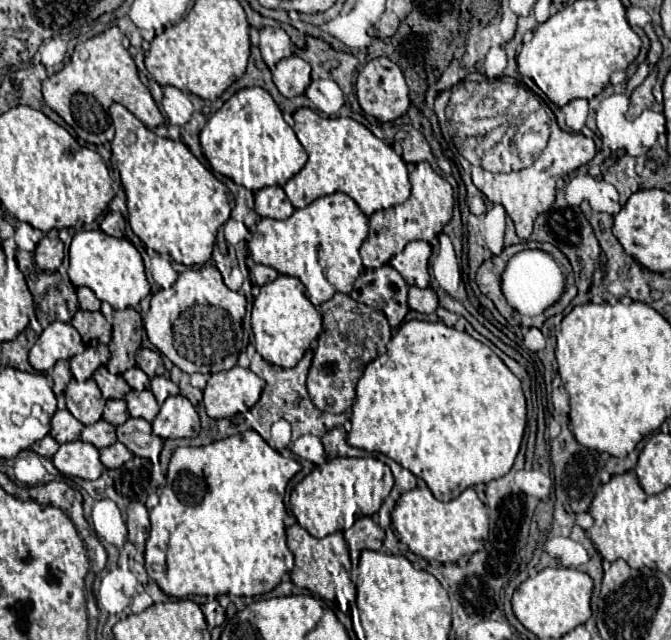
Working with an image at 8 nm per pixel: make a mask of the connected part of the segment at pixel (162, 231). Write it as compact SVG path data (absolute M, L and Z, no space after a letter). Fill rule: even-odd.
M125 106L109 108L115 138L111 142L111 163L121 174L127 194L128 224L147 248L169 254L187 268L203 266L213 252L215 236L231 214L231 192L209 172L183 142L159 138L135 118Z

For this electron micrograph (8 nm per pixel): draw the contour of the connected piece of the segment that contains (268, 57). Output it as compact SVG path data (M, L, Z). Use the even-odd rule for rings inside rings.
M275 26L275 28L263 28L261 30L261 42L259 42L259 48L261 48L261 56L265 60L265 64L273 70L275 64L283 58L289 58L293 54L291 50L291 40L289 36L285 34L283 28Z

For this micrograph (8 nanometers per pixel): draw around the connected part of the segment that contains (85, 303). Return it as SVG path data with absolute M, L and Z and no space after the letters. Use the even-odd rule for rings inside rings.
M77 288L77 296L79 296L79 308L81 310L89 310L89 312L99 310L101 300L89 288Z

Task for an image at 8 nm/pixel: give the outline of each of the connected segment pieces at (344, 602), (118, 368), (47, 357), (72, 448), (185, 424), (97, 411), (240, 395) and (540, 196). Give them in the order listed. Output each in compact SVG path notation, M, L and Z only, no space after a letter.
M295 524L287 528L287 546L295 556L295 568L291 570L293 584L309 590L311 594L323 600L335 602L339 610L348 613L351 608L351 600L348 598L356 598L356 588L349 577L351 560L349 560L349 548L345 544L343 534L335 532L319 540L319 538L313 538L299 524Z
M133 308L115 312L113 338L109 342L111 358L107 362L107 370L111 374L123 374L135 366L135 354L141 348L141 334L143 320Z
M51 322L29 350L29 362L37 372L47 372L57 360L69 360L85 350L79 332L65 322Z
M81 440L61 444L53 456L53 464L61 474L85 480L97 480L103 470L103 464L99 462L99 450Z
M171 396L163 402L157 418L151 422L153 434L167 438L195 438L199 434L199 416L185 396Z
M71 380L69 386L65 388L65 400L67 400L67 410L85 426L95 424L101 418L105 400L101 398L101 392L93 380L77 382Z
M233 366L229 372L211 374L205 388L209 418L231 418L251 410L263 392L265 382L247 368Z
M549 112L551 116L551 136L549 136L549 144L543 150L543 154L535 160L533 166L519 170L519 172L509 172L509 174L493 174L487 172L479 166L473 166L473 184L495 204L501 204L507 214L511 216L517 236L521 240L527 240L533 232L533 222L541 212L547 212L555 200L555 186L559 178L565 178L569 172L577 170L579 166L587 164L593 156L595 156L595 142L583 134L575 134L575 132L563 132L557 122L555 116Z

